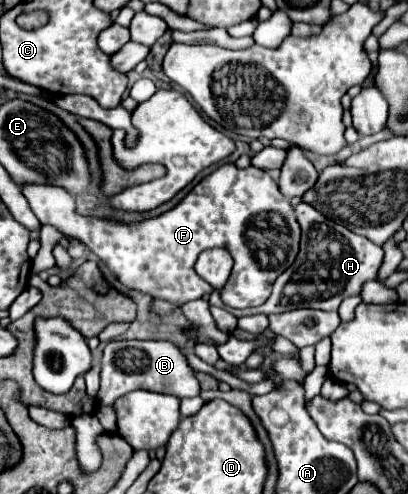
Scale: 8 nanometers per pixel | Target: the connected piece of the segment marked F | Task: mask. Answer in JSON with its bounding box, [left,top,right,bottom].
[21,164,299,308]

